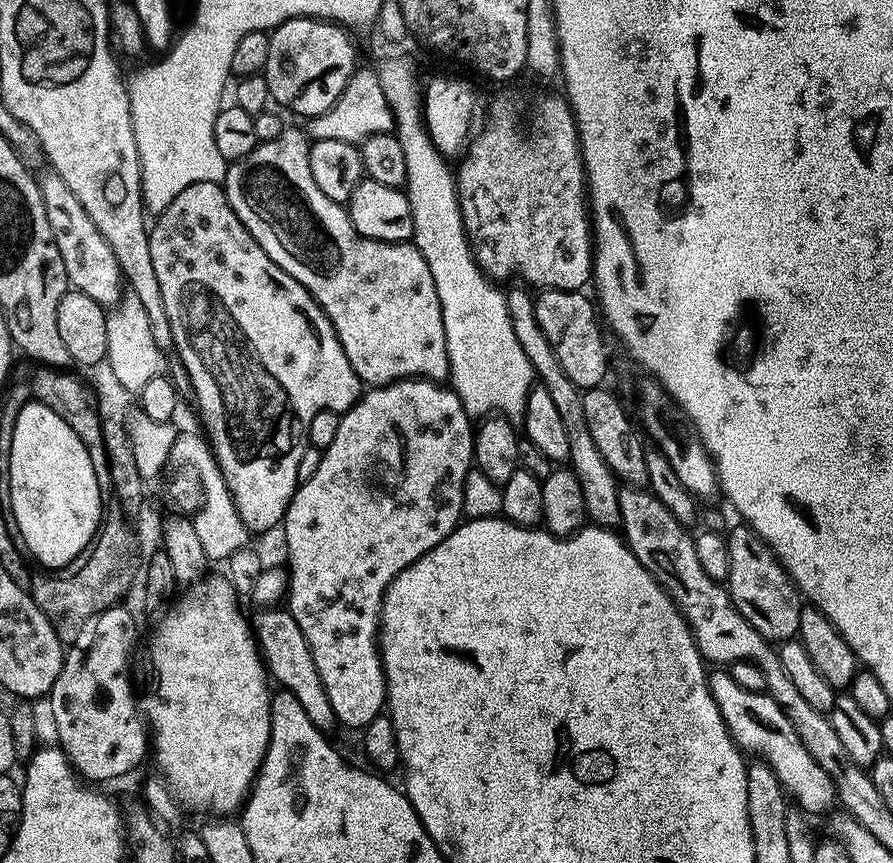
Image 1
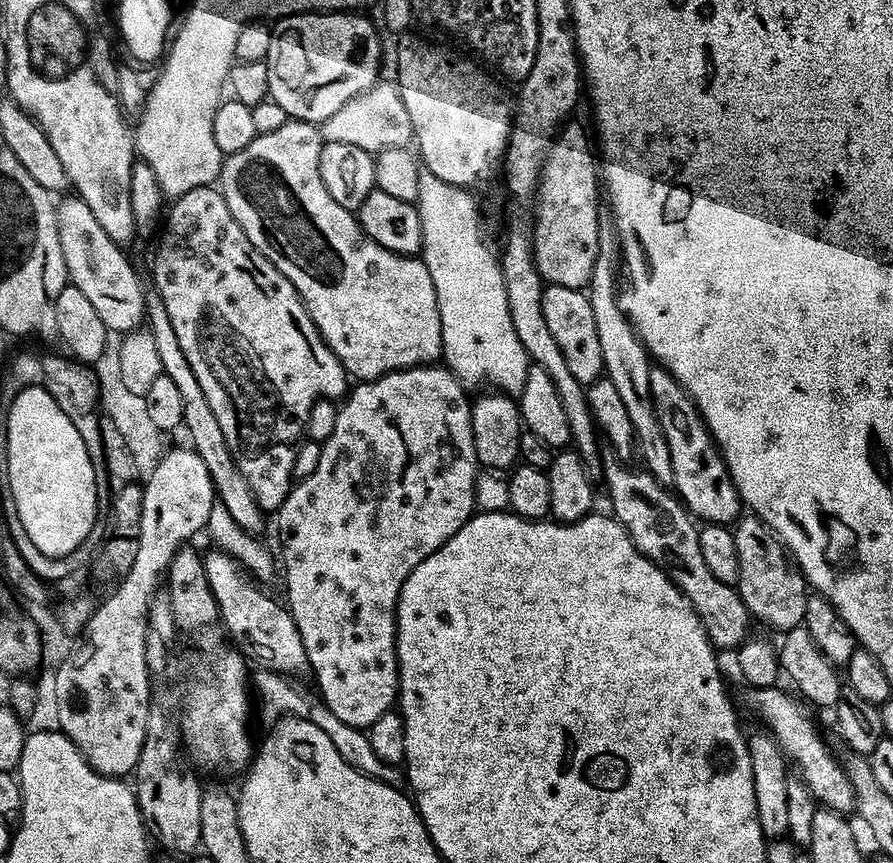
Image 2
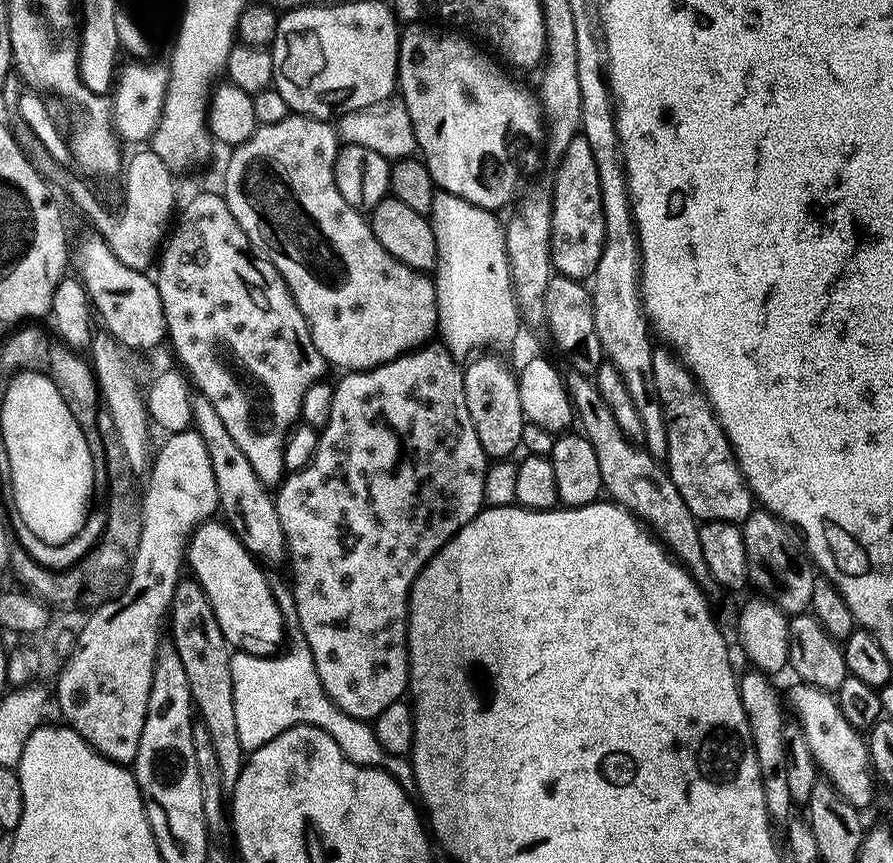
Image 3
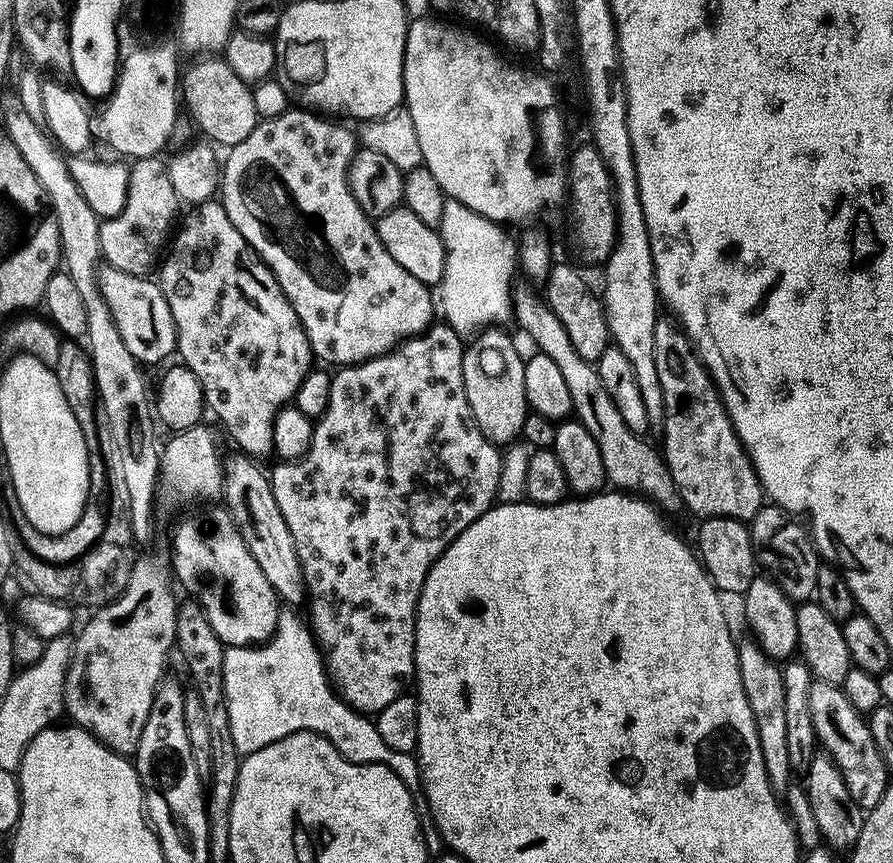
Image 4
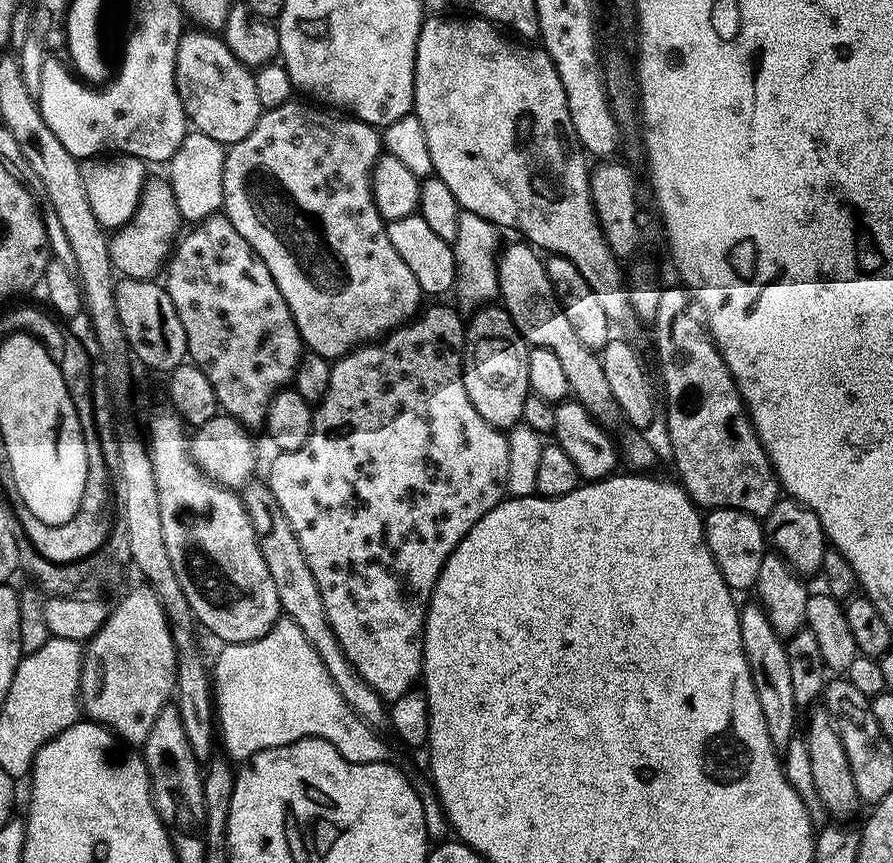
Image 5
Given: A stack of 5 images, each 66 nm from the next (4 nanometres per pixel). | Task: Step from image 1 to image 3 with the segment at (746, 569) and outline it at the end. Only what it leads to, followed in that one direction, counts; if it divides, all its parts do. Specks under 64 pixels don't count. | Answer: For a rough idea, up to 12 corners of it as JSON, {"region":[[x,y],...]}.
{"region":[[763,506],[742,522],[751,587],[794,617],[818,569]]}

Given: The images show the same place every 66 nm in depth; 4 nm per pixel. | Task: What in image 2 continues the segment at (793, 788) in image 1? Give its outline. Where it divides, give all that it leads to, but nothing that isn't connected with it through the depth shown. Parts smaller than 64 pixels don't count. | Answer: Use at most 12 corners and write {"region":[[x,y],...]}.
{"region":[[748,686],[764,719],[799,779],[823,807],[856,807],[837,753],[805,705],[780,686]]}

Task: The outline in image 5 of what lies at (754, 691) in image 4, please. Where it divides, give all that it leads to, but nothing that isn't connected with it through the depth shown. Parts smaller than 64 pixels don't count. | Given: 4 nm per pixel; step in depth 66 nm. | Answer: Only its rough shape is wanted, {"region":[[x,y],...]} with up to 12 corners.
{"region":[[759,602],[740,608],[742,646],[777,749],[797,735],[785,641]]}

